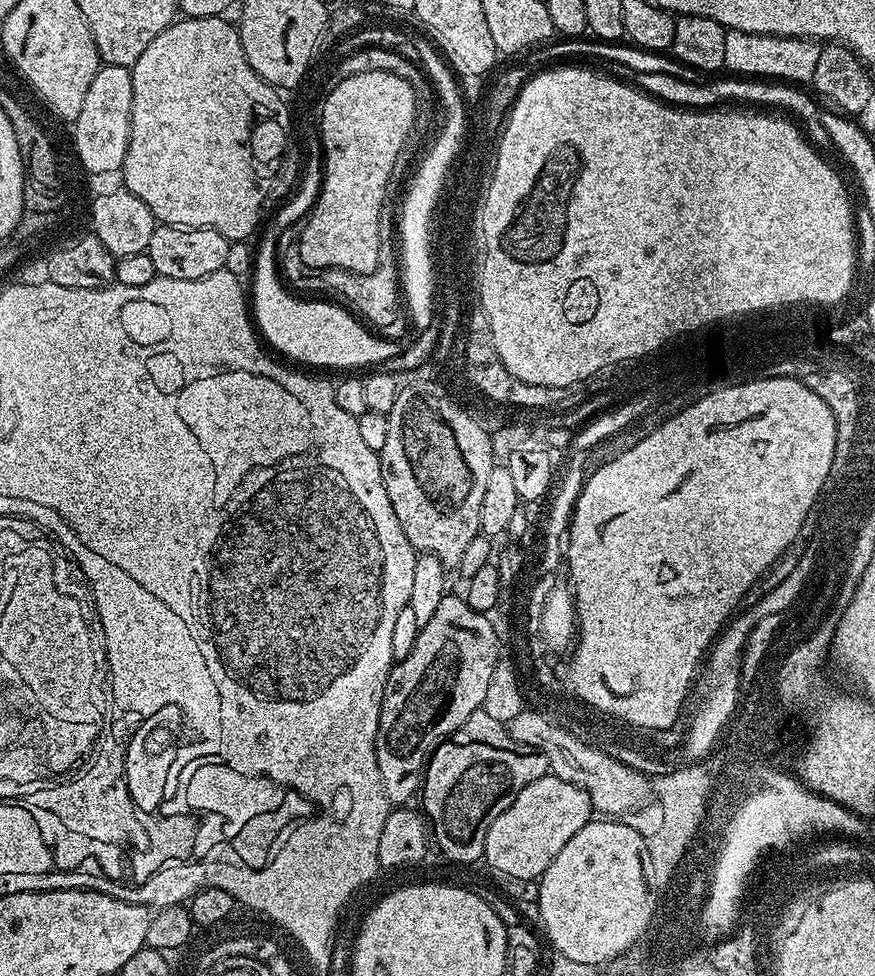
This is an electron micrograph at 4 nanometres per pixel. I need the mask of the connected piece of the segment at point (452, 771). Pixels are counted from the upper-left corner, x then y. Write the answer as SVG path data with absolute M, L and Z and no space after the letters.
M483 710L470 714L466 722L432 751L422 777L423 815L430 825L434 844L456 864L483 861L486 830L494 818L538 778L549 775L546 753L516 742L507 727Z

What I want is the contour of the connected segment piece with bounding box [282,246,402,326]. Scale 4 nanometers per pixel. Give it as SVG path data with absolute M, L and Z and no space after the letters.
M295 246L286 250L282 255L282 276L293 289L305 288L308 291L305 293L308 294L333 292L336 296L345 296L346 299L352 300L353 306L351 305L351 307L372 326L392 320L392 317L395 316L395 301L402 296L401 273L398 271L398 252L395 247L394 249L388 247L383 249L382 266L375 272L348 272L344 268L306 266L306 262L302 262L300 257L299 247Z

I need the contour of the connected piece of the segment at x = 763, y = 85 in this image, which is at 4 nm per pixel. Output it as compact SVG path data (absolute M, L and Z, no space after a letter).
M638 72L634 76L635 87L639 88L641 92L669 105L669 106L683 106L688 110L708 110L713 106L720 106L723 100L741 100L741 105L744 106L764 106L760 104L773 104L773 109L783 110L785 113L791 114L793 117L801 116L802 119L808 120L816 112L817 101L813 99L811 95L807 96L804 92L799 92L799 87L793 86L788 82L765 82L760 78L728 78L732 80L716 80L720 78L712 78L712 80L707 84L707 82L701 82L699 84L691 84L690 82L678 82L678 78L670 78L670 74L654 74L653 72Z

